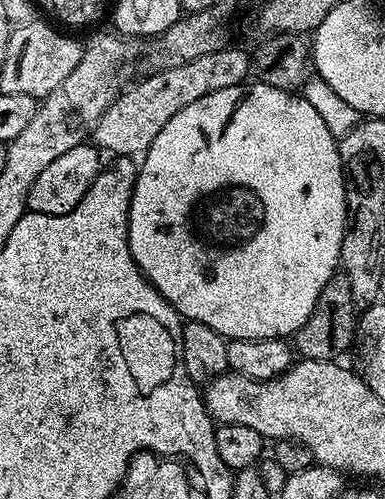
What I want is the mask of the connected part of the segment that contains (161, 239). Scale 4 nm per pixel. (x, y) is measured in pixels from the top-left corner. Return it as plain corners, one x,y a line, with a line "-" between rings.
258,80
250,84
243,83
212,91
212,95
204,95
204,99
188,103
184,111
176,111
176,116
168,119
167,125
160,130
160,135
156,135
156,139
152,139
141,158
128,219
128,247
132,251
132,259
143,275
153,283
156,291
164,295
166,302
178,312
179,317
186,321
204,323
204,327
212,327
212,331
231,341
269,337
286,339
297,333
308,319
312,307
316,307
316,299
324,283
328,283
328,279
332,279
339,268
346,230
346,184
338,150
339,138
328,131
324,119
320,119
306,97
294,91
266,86

